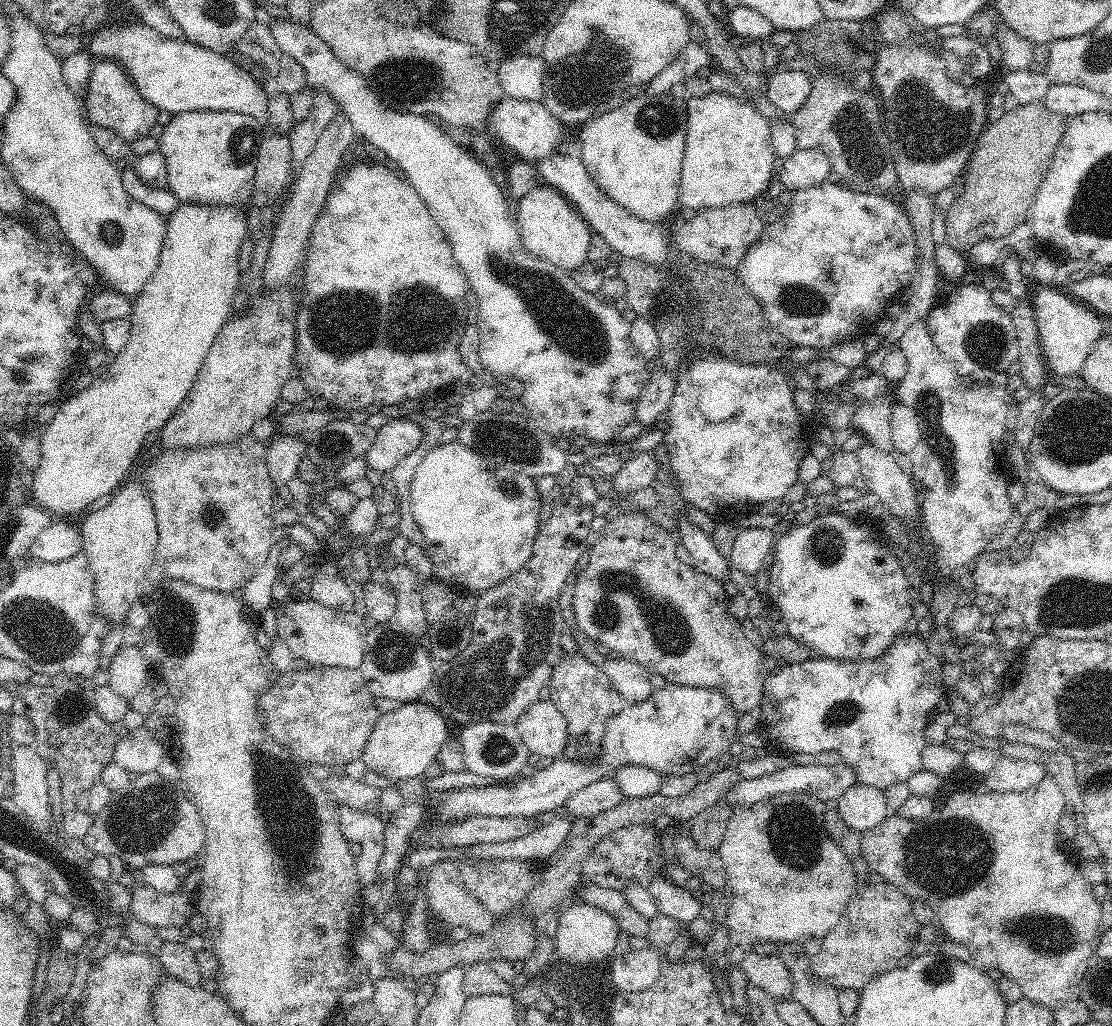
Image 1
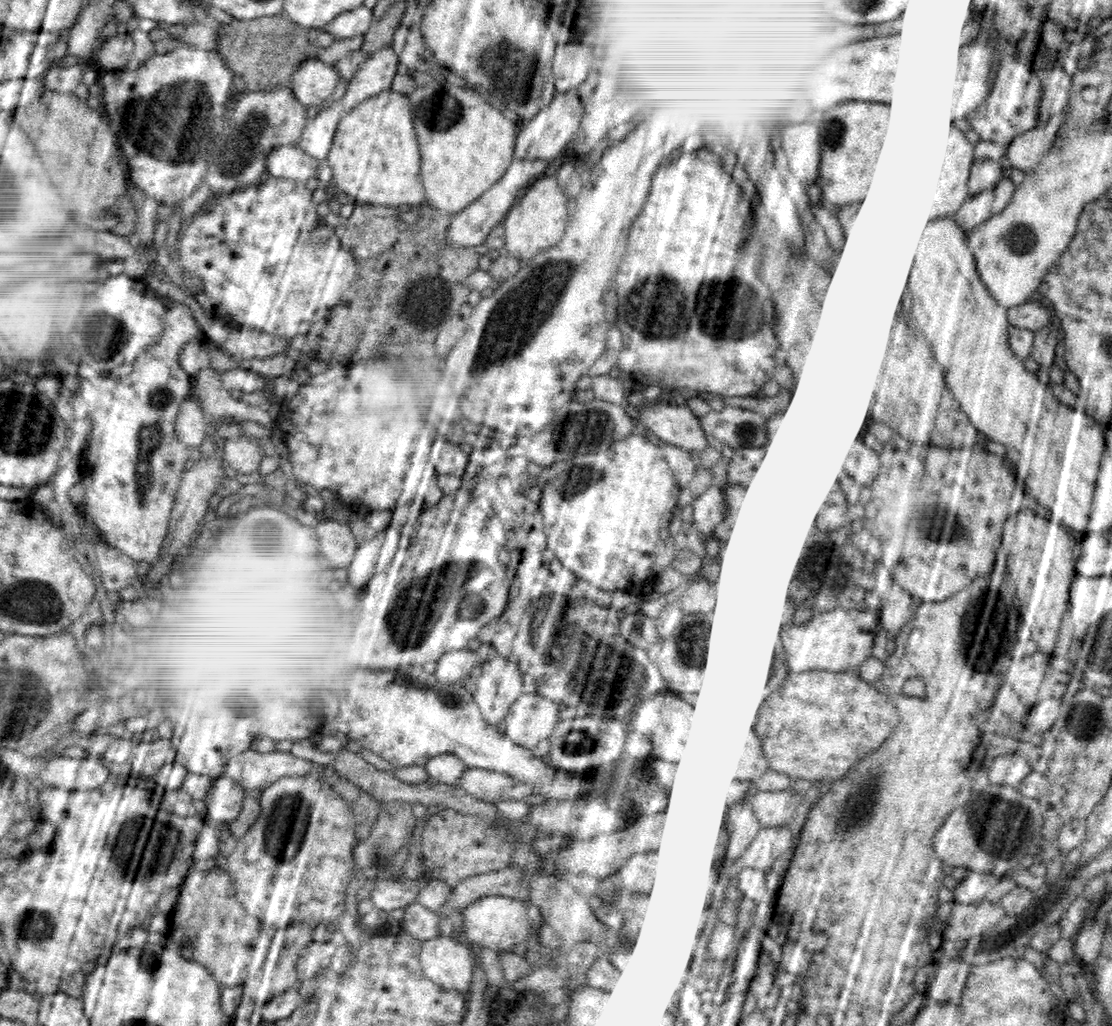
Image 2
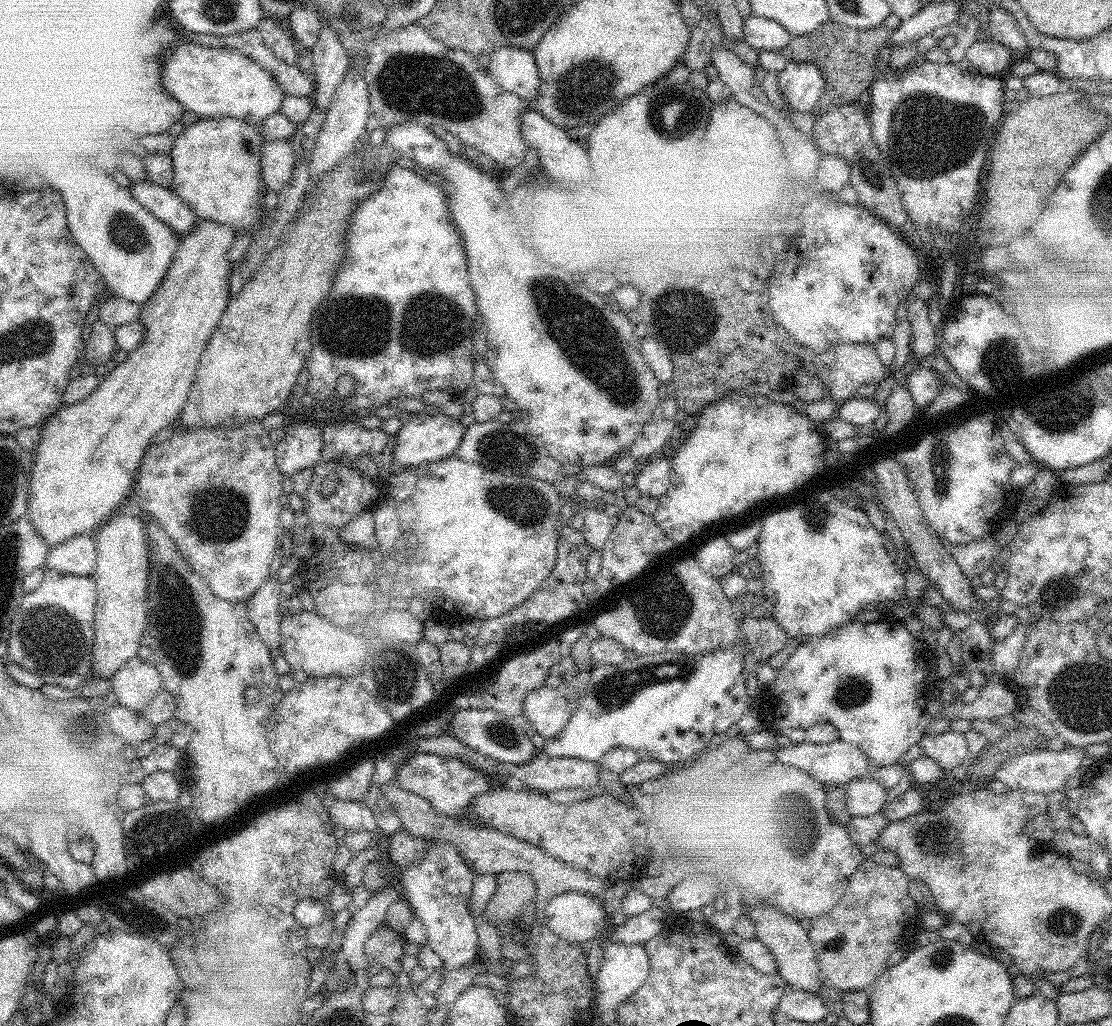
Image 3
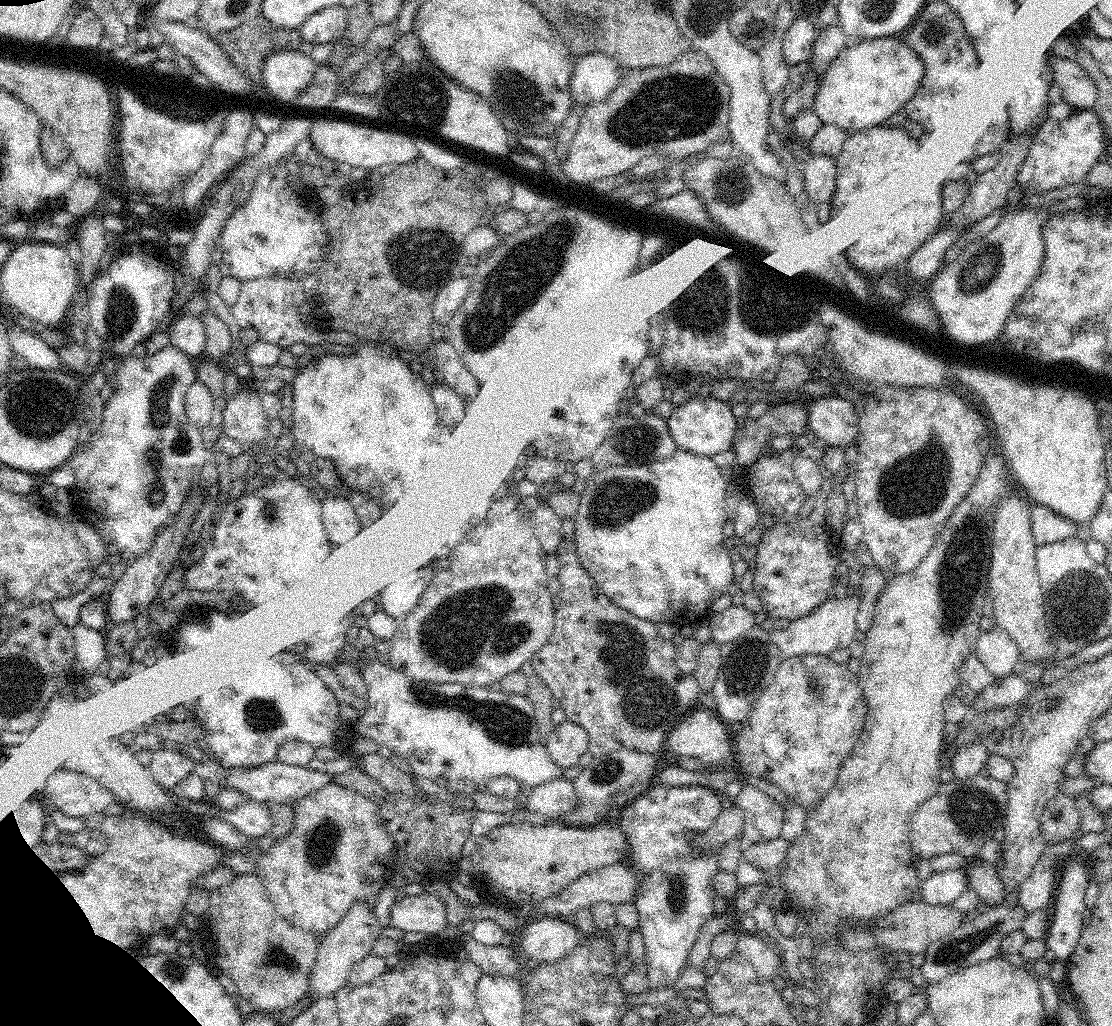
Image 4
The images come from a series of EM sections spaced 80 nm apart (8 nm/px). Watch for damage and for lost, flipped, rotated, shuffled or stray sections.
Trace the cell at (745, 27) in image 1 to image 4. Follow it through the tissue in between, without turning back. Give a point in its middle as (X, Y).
(328, 26)

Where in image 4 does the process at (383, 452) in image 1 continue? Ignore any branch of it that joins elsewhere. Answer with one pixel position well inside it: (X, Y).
(706, 428)

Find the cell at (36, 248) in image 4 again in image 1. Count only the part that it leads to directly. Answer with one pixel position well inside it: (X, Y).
(1068, 329)

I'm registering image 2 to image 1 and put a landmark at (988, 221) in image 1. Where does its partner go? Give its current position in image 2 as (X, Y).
(106, 216)

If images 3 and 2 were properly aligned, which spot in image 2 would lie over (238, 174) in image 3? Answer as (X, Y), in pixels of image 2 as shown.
(842, 159)

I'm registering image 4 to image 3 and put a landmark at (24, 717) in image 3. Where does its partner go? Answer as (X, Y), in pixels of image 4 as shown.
(1108, 688)

